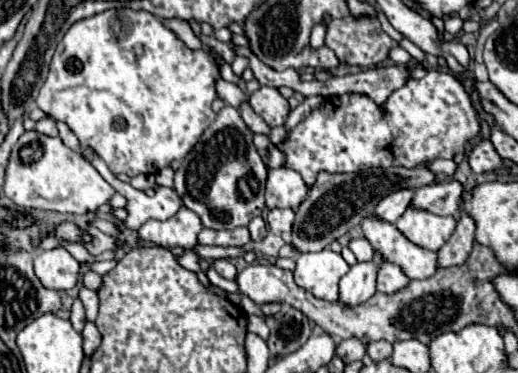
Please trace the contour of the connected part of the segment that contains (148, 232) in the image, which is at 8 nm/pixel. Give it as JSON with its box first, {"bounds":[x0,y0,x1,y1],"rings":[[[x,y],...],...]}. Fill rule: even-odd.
{"bounds":[138,207,204,249],"rings":[[[180,207],[180,211],[166,221],[156,221],[156,219],[146,221],[138,229],[138,235],[140,235],[140,239],[154,241],[160,247],[180,245],[180,247],[190,249],[198,243],[198,235],[202,229],[204,229],[204,225],[202,225],[200,217],[186,207]]]}

